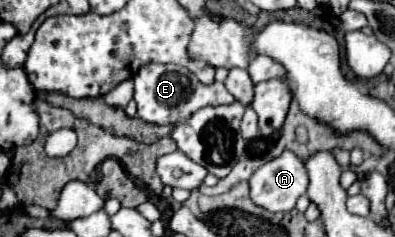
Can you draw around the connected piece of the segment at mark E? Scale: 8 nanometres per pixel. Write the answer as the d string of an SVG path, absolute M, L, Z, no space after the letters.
M146 63L132 77L134 81L134 99L138 103L138 117L148 123L158 125L176 125L186 123L190 115L202 107L218 107L236 101L222 83L202 85L198 77L180 65L162 65L162 63Z

